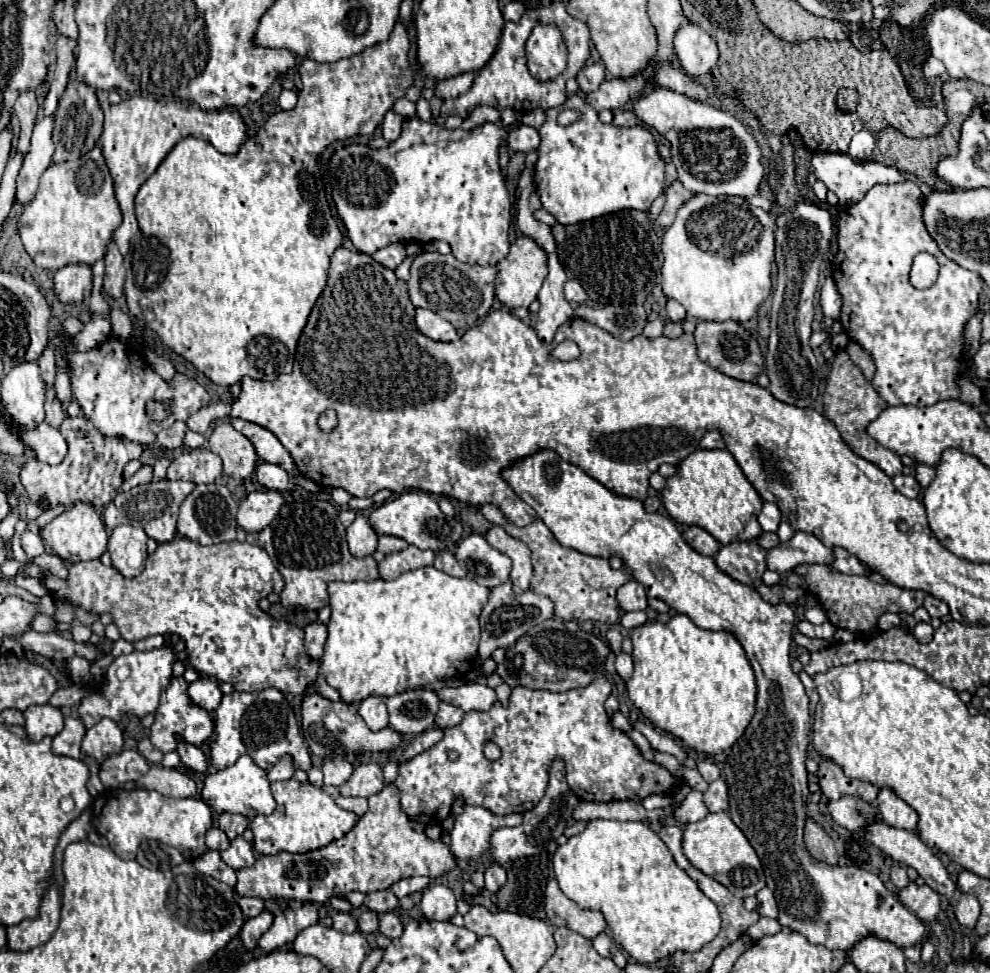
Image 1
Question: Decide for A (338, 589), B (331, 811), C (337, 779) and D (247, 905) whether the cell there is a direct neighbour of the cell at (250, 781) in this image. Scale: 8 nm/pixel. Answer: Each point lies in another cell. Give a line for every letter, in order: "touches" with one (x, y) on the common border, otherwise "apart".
A: apart
B: touches (275, 804)
C: apart
D: apart

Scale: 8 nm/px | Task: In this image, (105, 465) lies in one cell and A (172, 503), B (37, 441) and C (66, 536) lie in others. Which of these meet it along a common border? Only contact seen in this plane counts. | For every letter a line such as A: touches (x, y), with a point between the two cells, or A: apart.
A: touches (109, 501)
B: touches (63, 457)
C: touches (85, 502)

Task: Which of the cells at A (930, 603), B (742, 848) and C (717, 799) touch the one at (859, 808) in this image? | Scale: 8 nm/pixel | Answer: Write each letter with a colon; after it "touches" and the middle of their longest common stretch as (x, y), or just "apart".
A: apart
B: apart
C: apart

